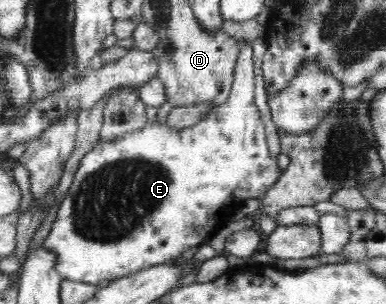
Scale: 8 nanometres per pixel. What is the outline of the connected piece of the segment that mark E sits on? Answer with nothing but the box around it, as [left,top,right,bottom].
[43,41,281,287]

